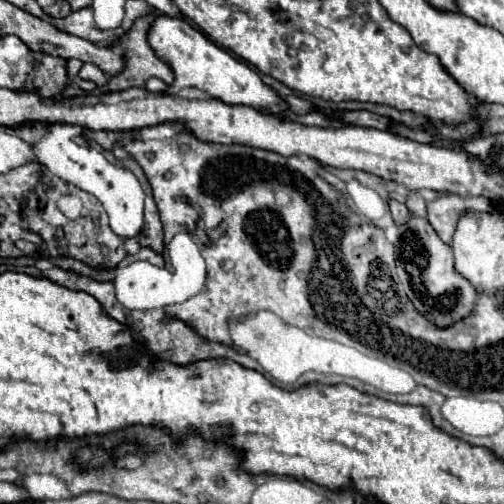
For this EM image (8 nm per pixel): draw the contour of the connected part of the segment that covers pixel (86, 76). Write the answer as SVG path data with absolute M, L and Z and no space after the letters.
M88 63L86 67L82 67L78 75L83 80L93 81L97 86L104 85L108 79L105 73L91 63Z

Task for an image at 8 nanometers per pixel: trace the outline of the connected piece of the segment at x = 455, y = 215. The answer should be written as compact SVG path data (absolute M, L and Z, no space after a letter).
M445 196L439 198L437 202L427 206L429 222L435 228L437 236L445 242L451 244L453 234L457 230L457 222L461 216L461 210L473 208L473 210L491 210L491 202L483 196L471 196L471 198L459 198L459 196Z

